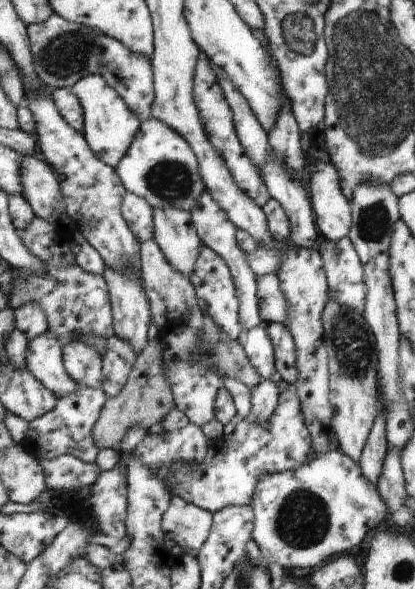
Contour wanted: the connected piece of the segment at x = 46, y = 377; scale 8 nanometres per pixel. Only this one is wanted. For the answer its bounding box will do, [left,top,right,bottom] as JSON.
[26,330,79,399]

